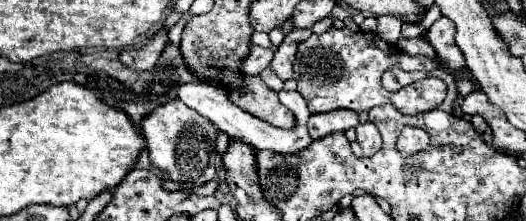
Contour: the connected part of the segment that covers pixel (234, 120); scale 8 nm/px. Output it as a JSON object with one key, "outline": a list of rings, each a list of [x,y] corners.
{"outline":[[[189,82],[189,84],[181,84],[179,86],[177,96],[189,108],[193,108],[199,114],[207,116],[221,132],[229,134],[231,138],[243,140],[243,142],[255,146],[257,150],[271,150],[271,152],[277,152],[277,154],[295,154],[295,152],[305,150],[313,142],[309,132],[307,132],[307,128],[301,126],[301,124],[297,124],[293,130],[281,130],[281,128],[275,128],[275,126],[251,116],[249,112],[243,112],[241,108],[237,108],[229,100],[227,92],[221,86],[213,86],[213,84],[207,84],[207,82]]]}

